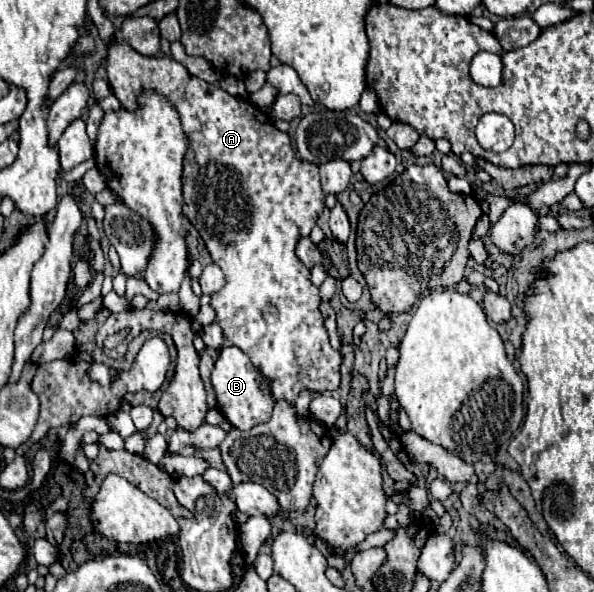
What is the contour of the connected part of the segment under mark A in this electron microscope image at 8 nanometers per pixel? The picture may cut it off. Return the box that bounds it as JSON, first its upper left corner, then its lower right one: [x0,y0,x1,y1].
[106,40,340,404]

